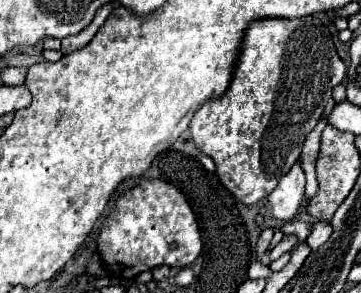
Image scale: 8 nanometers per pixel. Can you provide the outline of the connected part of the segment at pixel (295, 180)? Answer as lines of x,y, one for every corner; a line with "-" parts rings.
297,162
285,178
279,180
277,188
267,196
269,206
271,206
271,216
275,220
291,220
297,214
297,206
303,198
305,190
305,176
301,170
301,164

